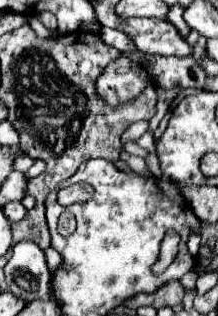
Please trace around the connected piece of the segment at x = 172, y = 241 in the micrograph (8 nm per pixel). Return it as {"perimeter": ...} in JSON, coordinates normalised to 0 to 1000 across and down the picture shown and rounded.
{"perimeter":[[[798,731],[761,737],[734,782],[725,823],[697,842],[697,861],[716,870],[743,867],[798,826],[826,766],[821,744]]]}

